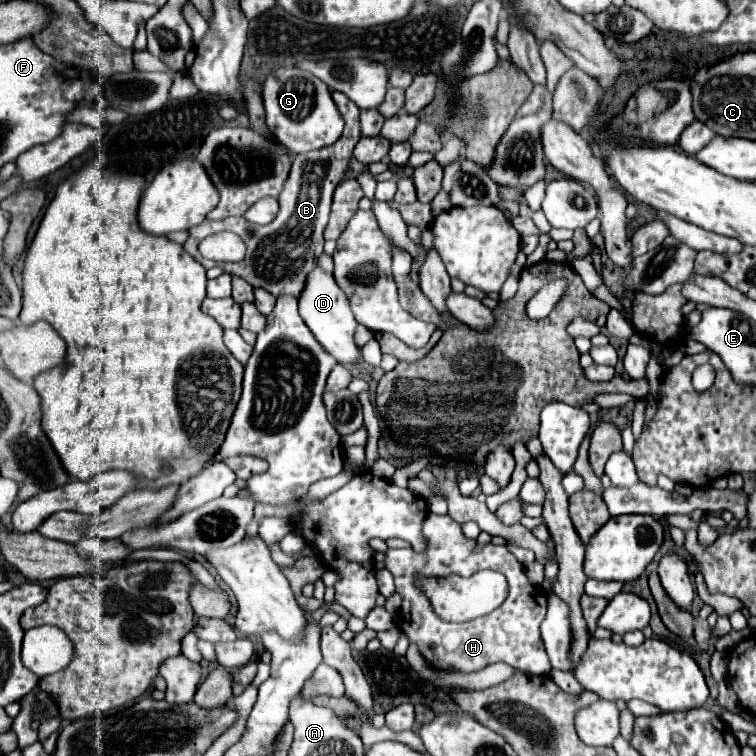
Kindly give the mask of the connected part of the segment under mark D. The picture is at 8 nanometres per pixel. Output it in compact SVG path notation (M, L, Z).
M314 267L308 277L306 277L306 285L298 297L298 309L300 315L304 319L304 323L310 327L310 331L316 335L316 339L322 343L322 347L326 347L326 351L330 355L336 357L338 363L352 363L358 359L358 345L354 343L354 329L356 329L356 319L350 311L350 303L348 303L348 295L338 287L338 283L334 281L334 275Z

